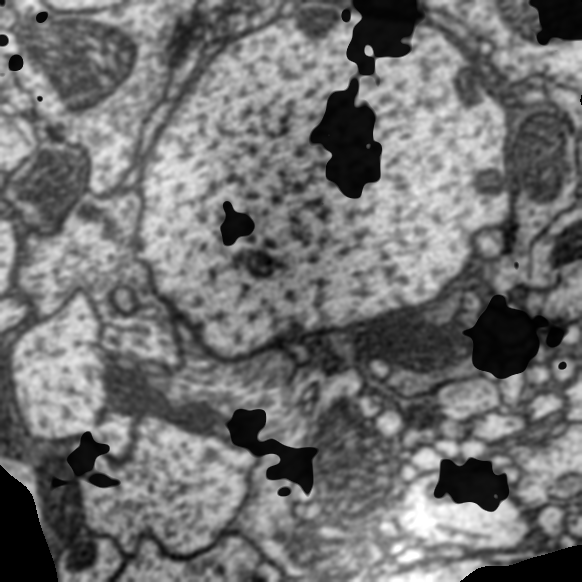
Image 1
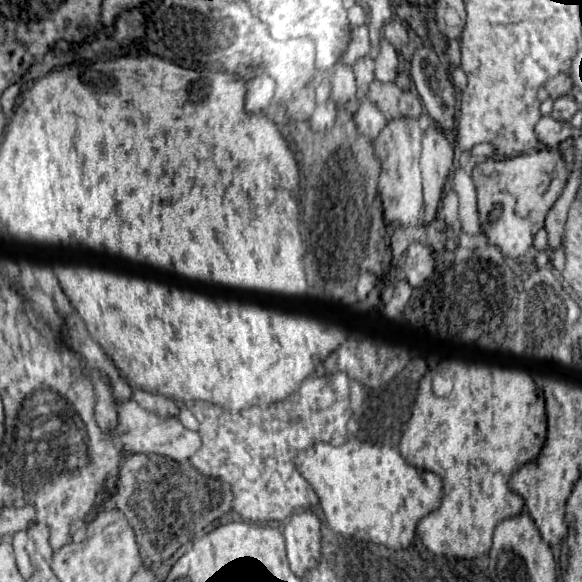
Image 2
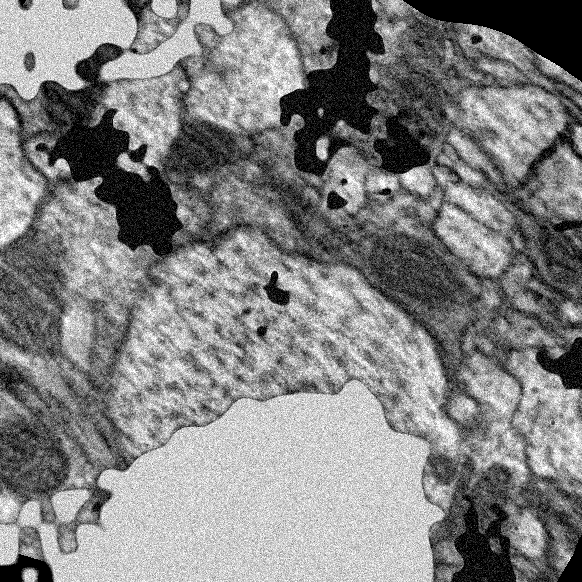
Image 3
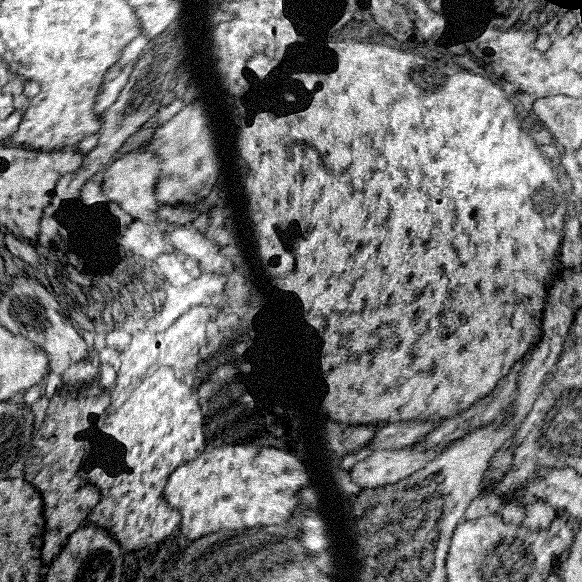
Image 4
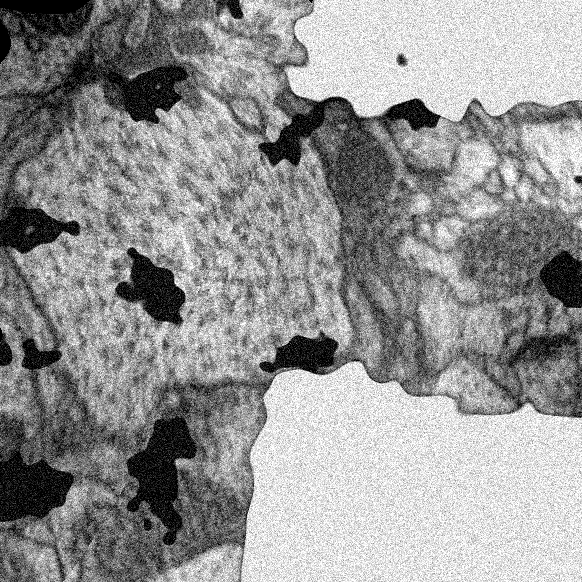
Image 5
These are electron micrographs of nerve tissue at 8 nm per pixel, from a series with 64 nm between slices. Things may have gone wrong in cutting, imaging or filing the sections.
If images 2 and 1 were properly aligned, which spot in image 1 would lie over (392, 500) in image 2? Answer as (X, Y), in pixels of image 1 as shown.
(58, 408)

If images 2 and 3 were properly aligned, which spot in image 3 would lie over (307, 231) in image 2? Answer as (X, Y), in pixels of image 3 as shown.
(393, 293)

